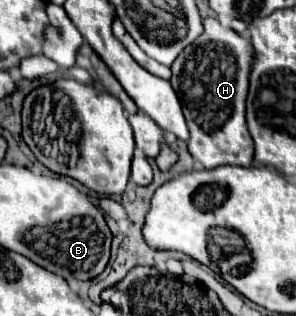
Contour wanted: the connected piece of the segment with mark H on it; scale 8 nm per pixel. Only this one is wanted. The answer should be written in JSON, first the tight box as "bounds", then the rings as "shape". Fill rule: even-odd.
{"bounds":[170,18,254,168],"shape":[[[204,18],[204,34],[194,40],[194,44],[186,46],[172,64],[170,84],[182,104],[182,112],[190,128],[188,150],[192,158],[204,164],[204,168],[252,164],[254,146],[244,120],[252,56],[254,50],[248,38],[224,28],[214,18]]]}

